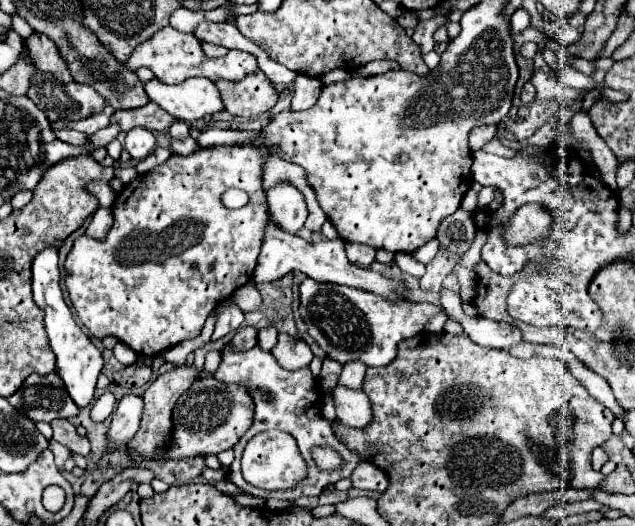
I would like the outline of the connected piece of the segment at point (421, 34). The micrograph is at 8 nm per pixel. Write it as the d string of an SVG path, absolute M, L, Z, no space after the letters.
M435 16L431 20L419 20L415 32L413 32L413 42L421 48L423 54L431 52L433 46L435 46L435 40L433 40L433 32L445 24L445 18L443 16Z

